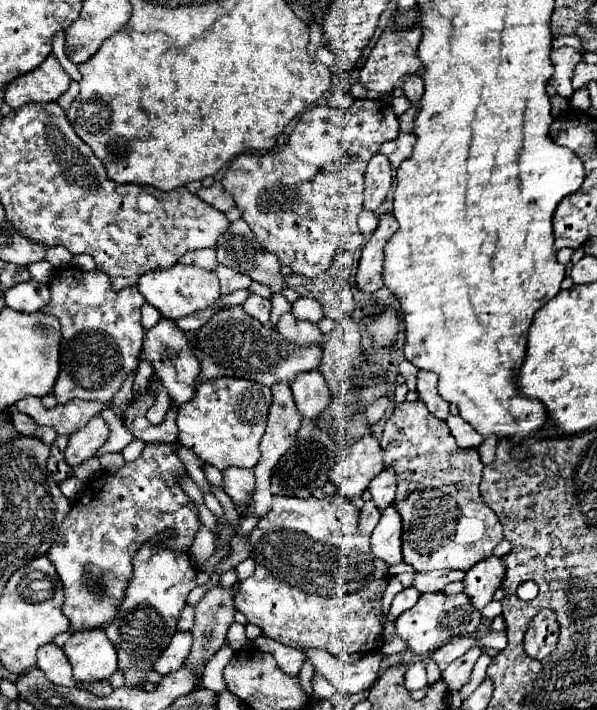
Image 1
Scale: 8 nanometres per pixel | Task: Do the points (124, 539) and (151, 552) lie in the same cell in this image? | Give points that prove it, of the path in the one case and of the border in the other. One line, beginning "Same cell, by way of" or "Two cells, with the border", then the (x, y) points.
Two cells, with the border (132, 574), (131, 560), (141, 549), (141, 546), (144, 546), (145, 542), (148, 542), (154, 535), (160, 534), (163, 530), (168, 530)

